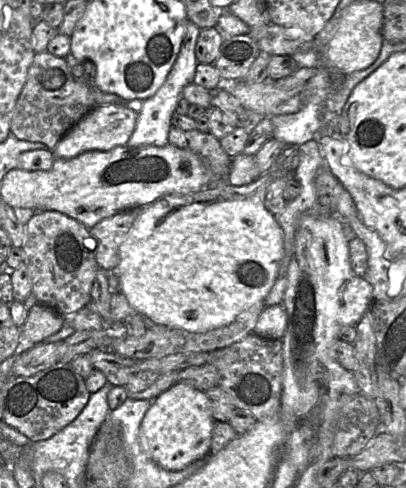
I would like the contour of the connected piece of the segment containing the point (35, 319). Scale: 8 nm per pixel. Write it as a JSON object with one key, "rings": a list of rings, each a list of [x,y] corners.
{"rings":[[[45,304],[35,305],[21,328],[17,353],[24,352],[55,334],[63,326],[64,316]]]}

